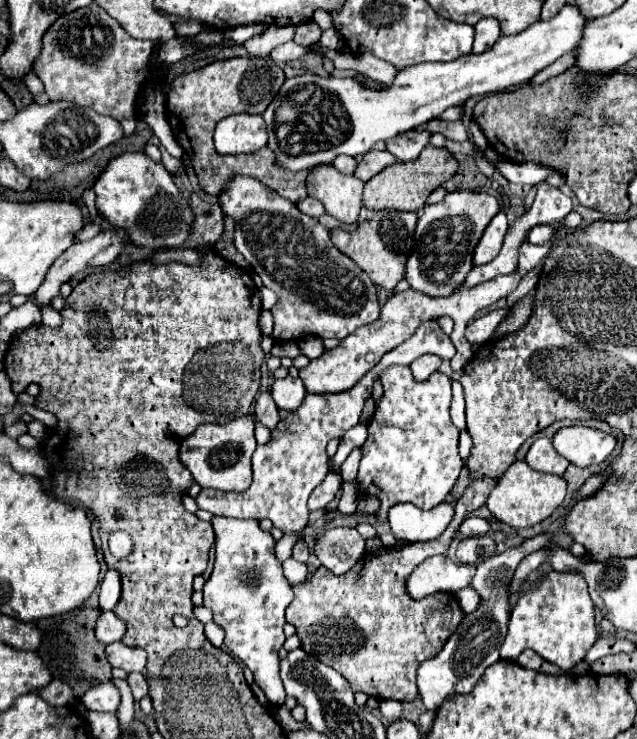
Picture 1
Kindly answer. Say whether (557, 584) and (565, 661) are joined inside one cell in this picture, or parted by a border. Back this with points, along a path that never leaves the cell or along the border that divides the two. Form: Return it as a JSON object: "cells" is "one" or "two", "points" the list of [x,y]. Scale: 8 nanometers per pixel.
{"cells":"one","points":[[566,638]]}

